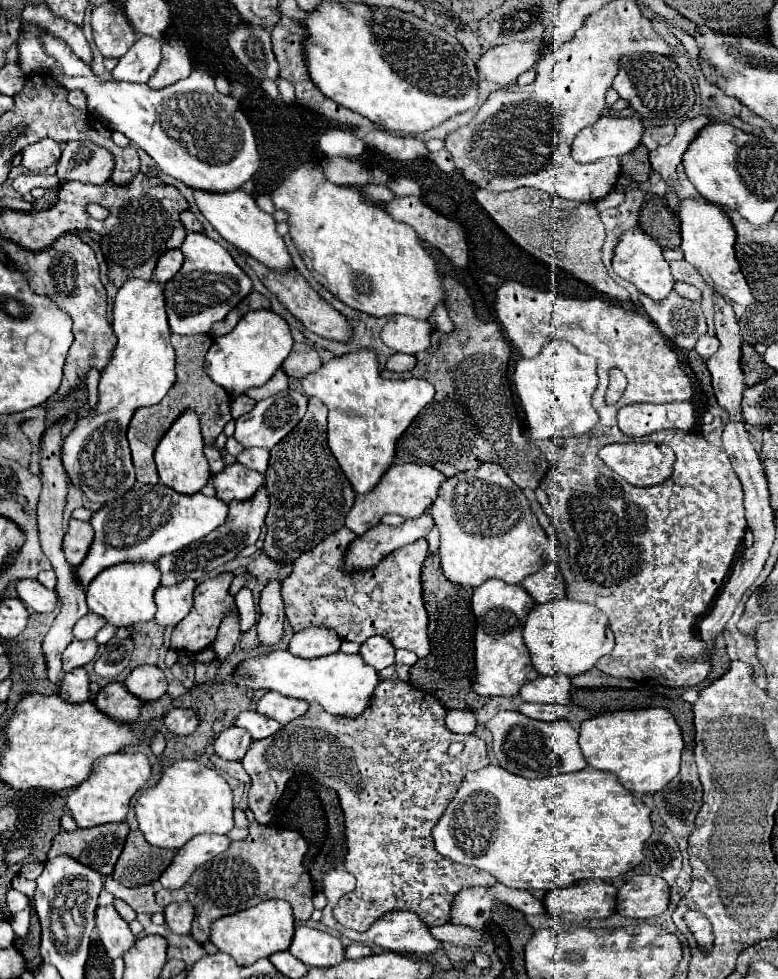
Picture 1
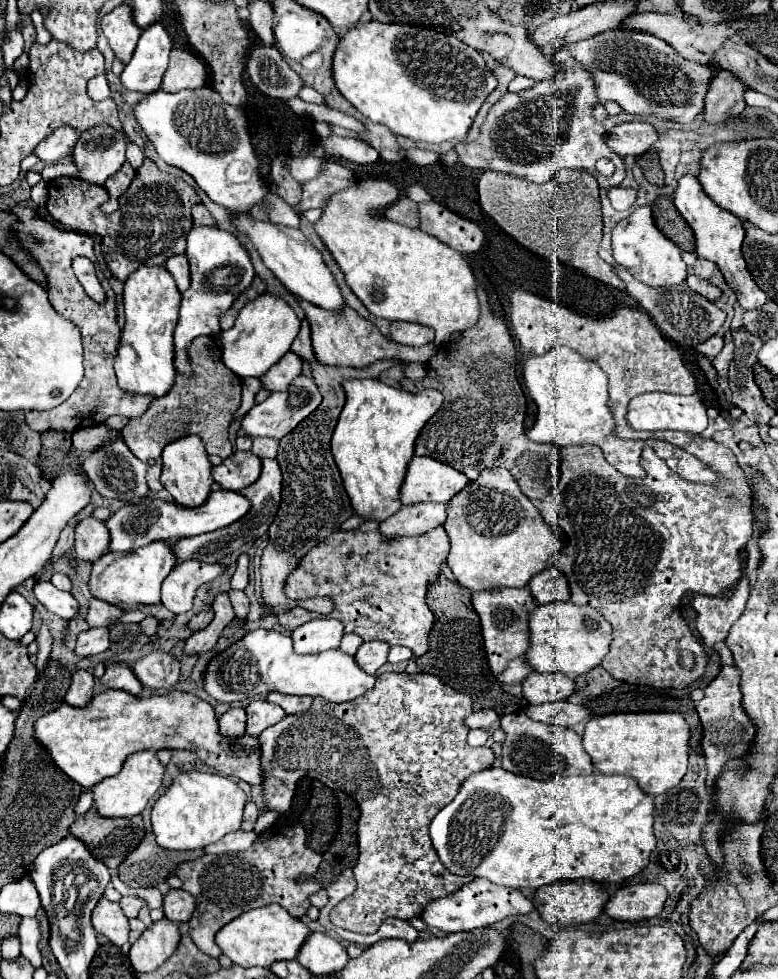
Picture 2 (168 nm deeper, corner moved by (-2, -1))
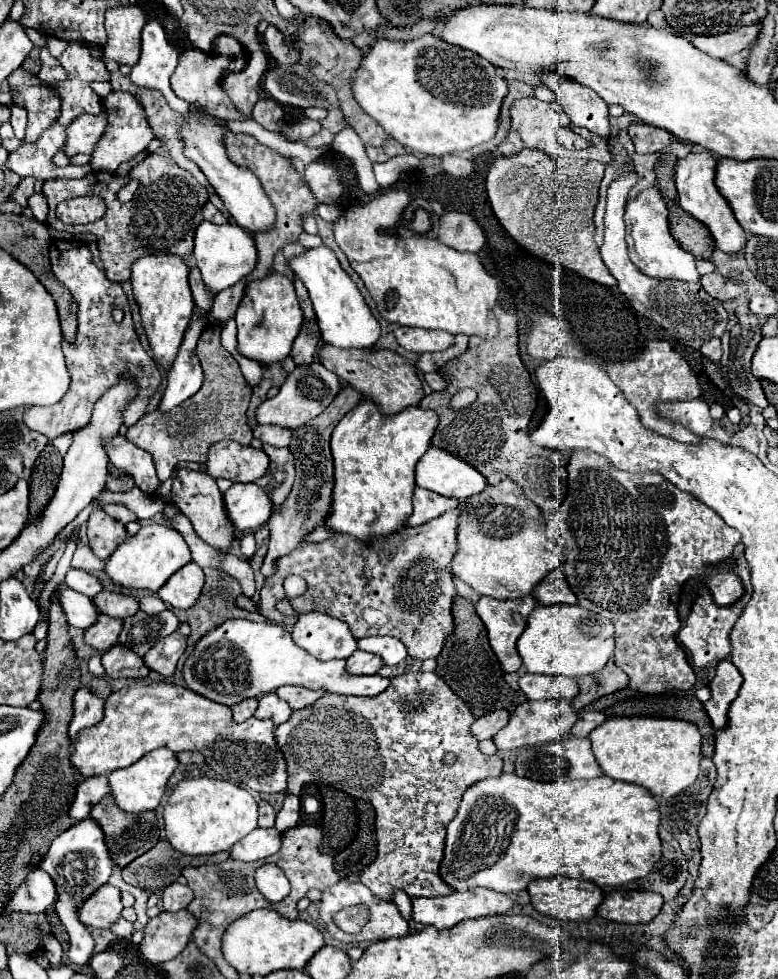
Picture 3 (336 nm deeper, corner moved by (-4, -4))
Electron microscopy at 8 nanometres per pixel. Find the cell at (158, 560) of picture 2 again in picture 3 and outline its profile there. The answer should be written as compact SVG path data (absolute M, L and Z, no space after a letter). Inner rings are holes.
M163 525L141 527L133 537L129 537L111 557L105 567L107 575L129 589L149 589L159 591L159 587L183 565L191 561L191 551L177 529Z

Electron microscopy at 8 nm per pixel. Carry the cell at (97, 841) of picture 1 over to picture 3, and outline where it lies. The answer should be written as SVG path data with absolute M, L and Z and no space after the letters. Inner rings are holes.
M105 795L91 811L91 817L97 819L105 831L105 841L109 845L111 859L119 865L125 867L145 851L153 849L159 841L159 827L157 827L157 817L155 811L143 811L143 813L127 813L117 807L113 795Z

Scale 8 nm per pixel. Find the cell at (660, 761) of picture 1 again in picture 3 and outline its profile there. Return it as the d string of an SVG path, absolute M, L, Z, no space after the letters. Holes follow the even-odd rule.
M613 717L589 735L603 773L645 787L655 797L673 797L695 783L701 761L701 733L689 721L661 717Z

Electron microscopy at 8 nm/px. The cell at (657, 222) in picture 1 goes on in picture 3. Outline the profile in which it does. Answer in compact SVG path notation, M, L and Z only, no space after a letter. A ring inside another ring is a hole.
M667 203L669 207L669 223L671 223L671 235L679 241L679 245L693 253L699 259L711 259L715 251L715 241L711 237L711 231L699 223L695 217L691 217L687 211L683 211L677 203Z

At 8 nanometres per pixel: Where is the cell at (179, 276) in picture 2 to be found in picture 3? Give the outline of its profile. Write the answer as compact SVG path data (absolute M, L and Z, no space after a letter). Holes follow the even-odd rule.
M191 267L191 275L189 275L189 283L191 283L191 291L193 291L193 299L195 305L203 311L209 311L213 307L213 299L215 295L205 287L201 271L197 271L197 267Z

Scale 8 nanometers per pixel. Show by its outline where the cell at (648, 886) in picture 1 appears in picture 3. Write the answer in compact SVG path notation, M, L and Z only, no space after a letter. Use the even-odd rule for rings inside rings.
M613 889L605 893L597 913L603 919L615 921L615 923L637 925L637 923L653 921L655 915L661 911L661 905L663 905L663 899L659 899L657 893Z

